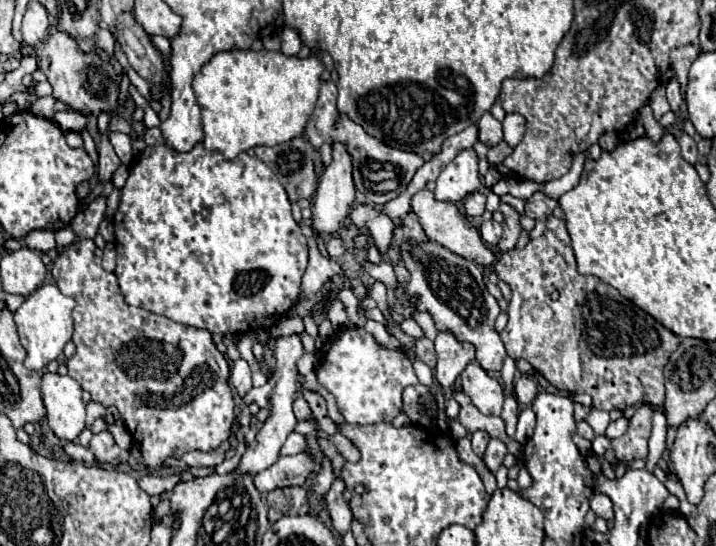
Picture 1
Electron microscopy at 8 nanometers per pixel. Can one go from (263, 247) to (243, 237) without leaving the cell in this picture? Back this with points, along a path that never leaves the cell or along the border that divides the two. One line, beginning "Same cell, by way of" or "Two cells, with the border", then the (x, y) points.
Same cell, by way of (251, 248)

